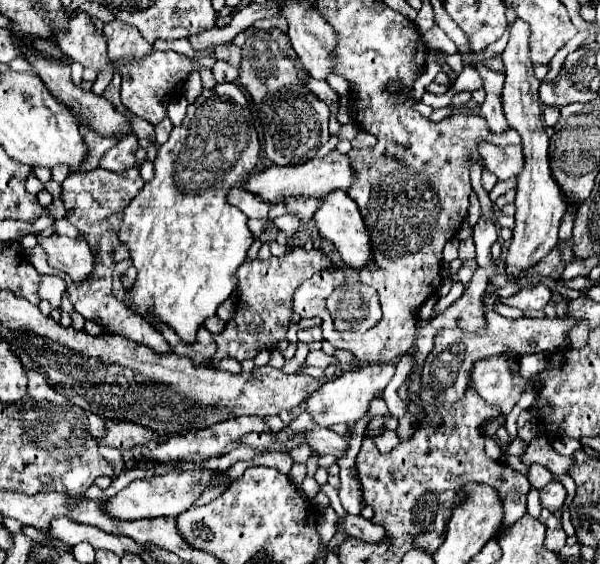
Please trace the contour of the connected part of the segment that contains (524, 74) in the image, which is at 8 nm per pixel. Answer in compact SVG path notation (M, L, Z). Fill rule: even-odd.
M517 18L515 22L509 24L509 42L507 42L507 48L505 52L501 54L503 58L503 64L505 64L505 86L503 86L503 112L505 112L505 118L509 122L511 128L515 128L523 140L523 152L525 152L525 170L521 172L519 180L517 180L517 200L515 200L515 206L517 206L517 212L515 212L515 228L513 228L513 240L511 240L511 246L507 250L507 256L505 256L505 264L507 264L507 276L509 278L515 278L521 274L517 274L517 270L525 270L529 266L533 266L533 262L539 262L545 252L549 252L555 244L557 244L557 232L559 232L559 222L567 210L567 200L565 200L565 194L561 190L561 186L557 184L557 180L553 178L553 172L551 172L551 166L549 166L549 138L545 134L545 124L543 124L543 116L541 116L541 104L539 104L539 94L537 94L537 86L539 86L539 80L535 78L533 74L533 64L529 60L529 24L521 18Z

